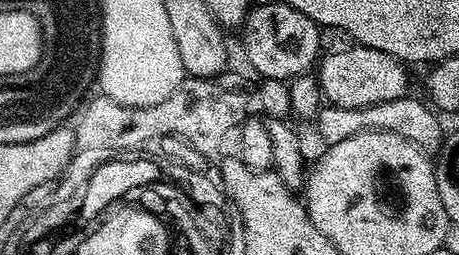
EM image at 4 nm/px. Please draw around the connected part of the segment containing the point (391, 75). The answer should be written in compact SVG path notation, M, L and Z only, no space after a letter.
M358 43L350 47L352 49L339 49L327 58L324 56L318 62L319 90L328 106L364 109L373 103L389 103L389 99L408 96L408 66L404 62L398 61L393 55L385 55L385 51L370 49Z

